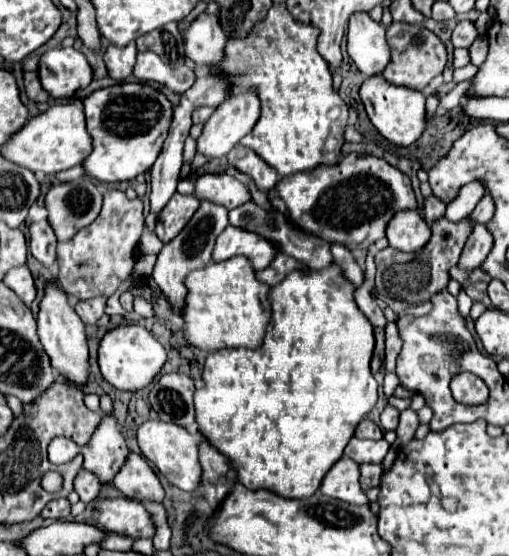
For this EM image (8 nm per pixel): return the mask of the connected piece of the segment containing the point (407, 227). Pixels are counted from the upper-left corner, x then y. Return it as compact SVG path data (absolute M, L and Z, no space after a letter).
M402 210L390 220L386 238L392 248L402 252L416 252L430 240L430 226L416 210Z

